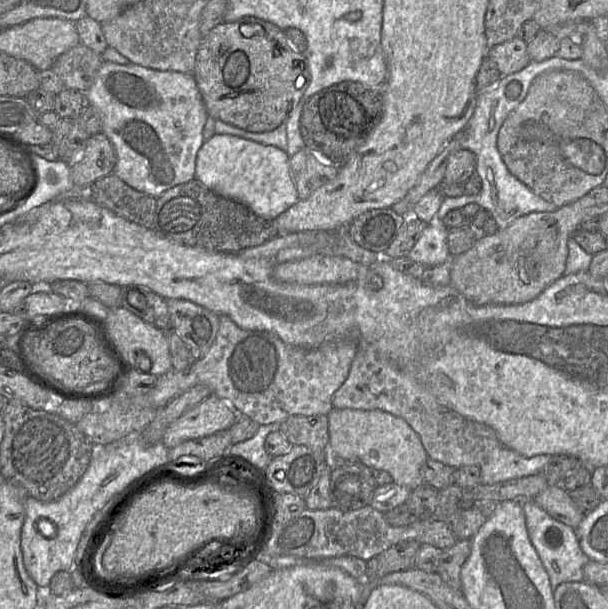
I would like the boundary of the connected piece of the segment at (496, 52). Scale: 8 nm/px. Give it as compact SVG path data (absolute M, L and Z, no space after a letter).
M516 36L489 49L488 57L496 63L502 77L521 71L531 61L527 43Z

